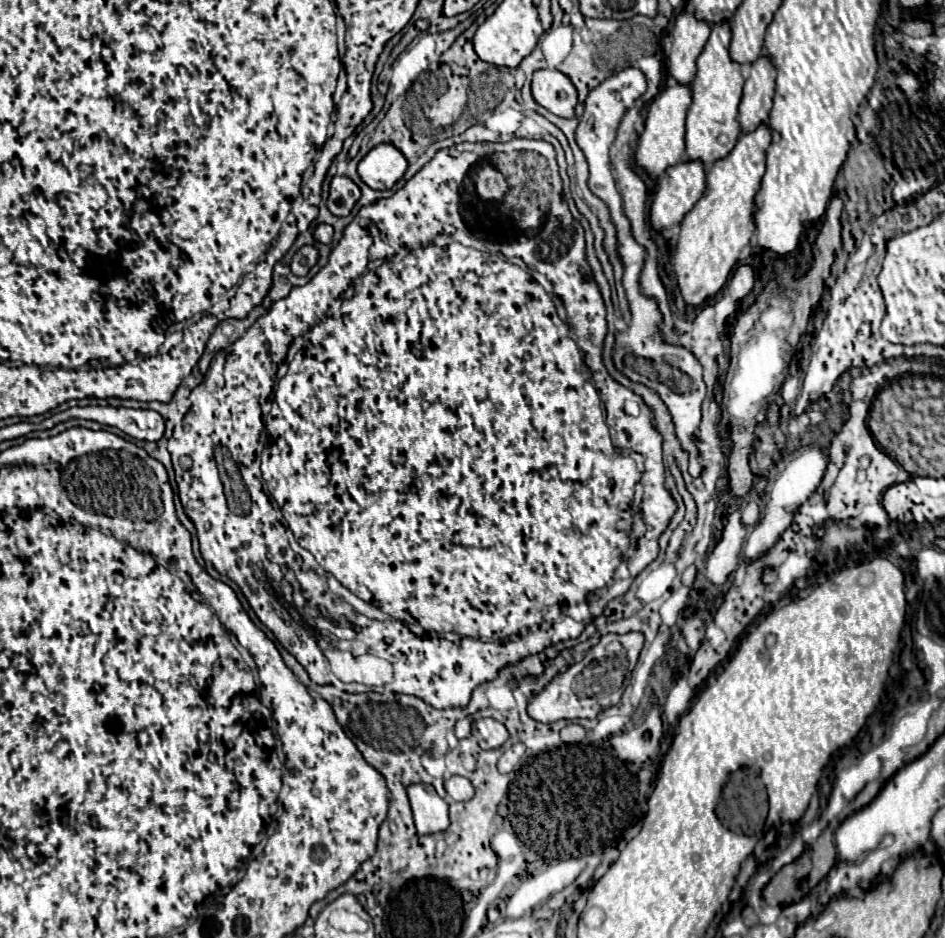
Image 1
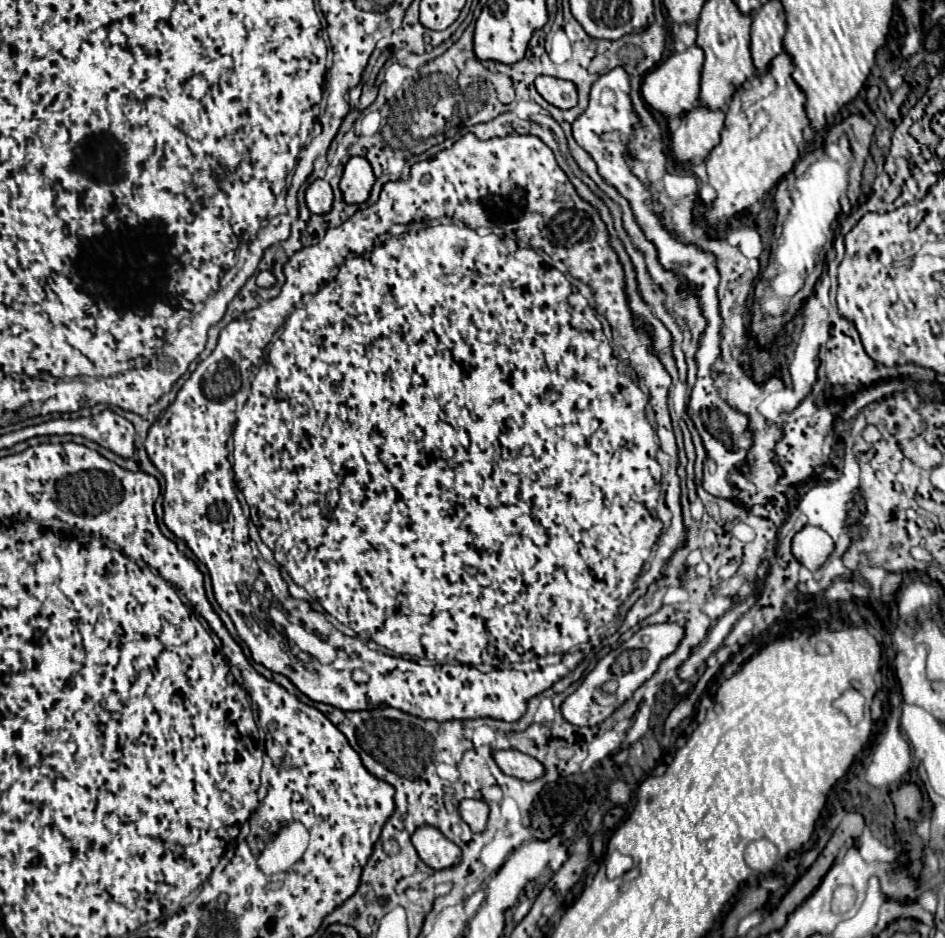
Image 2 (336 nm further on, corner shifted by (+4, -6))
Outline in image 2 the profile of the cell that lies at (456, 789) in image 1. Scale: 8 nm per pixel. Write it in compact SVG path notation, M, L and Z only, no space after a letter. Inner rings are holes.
M463 799L459 803L459 815L473 831L483 831L489 817L489 807L479 799Z

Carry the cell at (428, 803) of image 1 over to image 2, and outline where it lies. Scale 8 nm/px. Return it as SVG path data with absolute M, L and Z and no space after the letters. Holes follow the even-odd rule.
M419 827L413 837L411 837L419 857L431 867L431 869L445 869L453 863L459 861L461 857L461 849L445 839L445 835L441 835L441 831L437 831L437 827Z

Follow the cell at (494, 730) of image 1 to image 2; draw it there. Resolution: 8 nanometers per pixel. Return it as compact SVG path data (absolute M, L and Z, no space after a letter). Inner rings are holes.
M517 749L493 751L493 759L503 773L517 777L517 779L523 779L523 781L533 781L533 779L543 775L543 765L537 759L525 755Z

